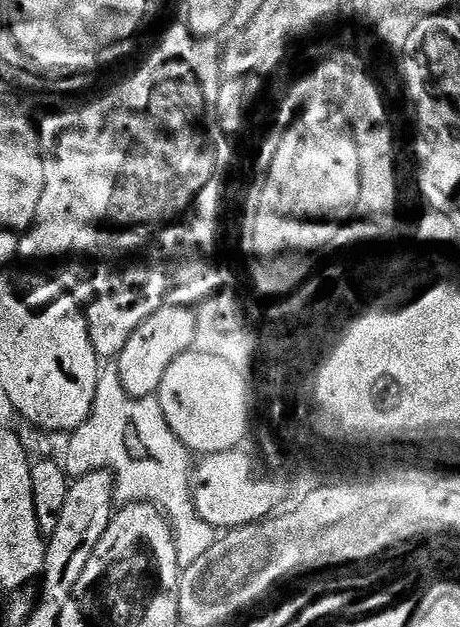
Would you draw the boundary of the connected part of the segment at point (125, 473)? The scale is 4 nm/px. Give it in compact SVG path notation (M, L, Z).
M111 367L111 369L104 368L99 375L99 382L97 383L97 395L93 399L93 411L89 415L89 419L85 419L85 423L81 423L81 427L70 434L69 449L65 458L65 468L67 476L71 479L89 475L90 472L107 470L115 476L115 494L123 505L132 505L134 501L150 501L152 505L159 506L163 510L168 521L171 522L171 530L175 532L175 546L179 552L179 560L184 566L191 565L197 559L201 559L201 555L205 555L209 551L209 547L213 547L213 543L217 539L217 530L209 523L205 523L205 519L201 519L201 515L197 511L195 502L193 500L193 454L191 450L177 439L177 435L169 427L169 423L165 419L165 411L161 407L161 403L155 397L134 397L129 395L129 391L125 391L125 387L119 378L118 368Z

